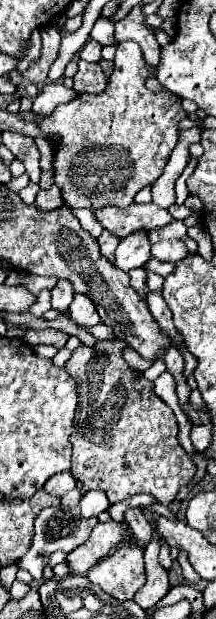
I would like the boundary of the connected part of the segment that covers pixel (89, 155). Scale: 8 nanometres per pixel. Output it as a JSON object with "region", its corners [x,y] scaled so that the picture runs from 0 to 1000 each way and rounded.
{"region":[[[620,66],[546,69],[528,102],[537,111],[472,150],[380,150],[324,166],[269,170],[241,186],[185,189],[148,179],[83,181],[111,195],[167,195],[204,221],[241,231],[250,299],[278,302],[296,331],[324,338],[407,334],[444,341],[500,331],[611,331],[620,315],[750,283],[824,228],[824,195],[861,189],[815,153],[769,144],[704,150],[667,141],[685,108]]]}

